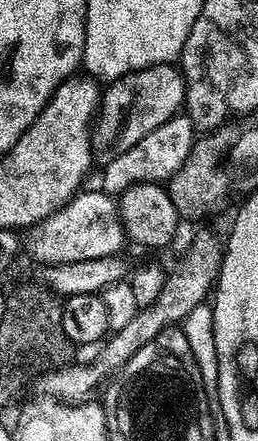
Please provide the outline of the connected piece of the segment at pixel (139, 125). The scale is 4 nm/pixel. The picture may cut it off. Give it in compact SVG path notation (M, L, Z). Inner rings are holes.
M174 63L149 66L110 81L102 89L97 125L93 130L93 140L98 151L100 148L106 154L118 154L137 146L145 134L153 134L157 126L176 116L184 107L186 98L186 79Z

